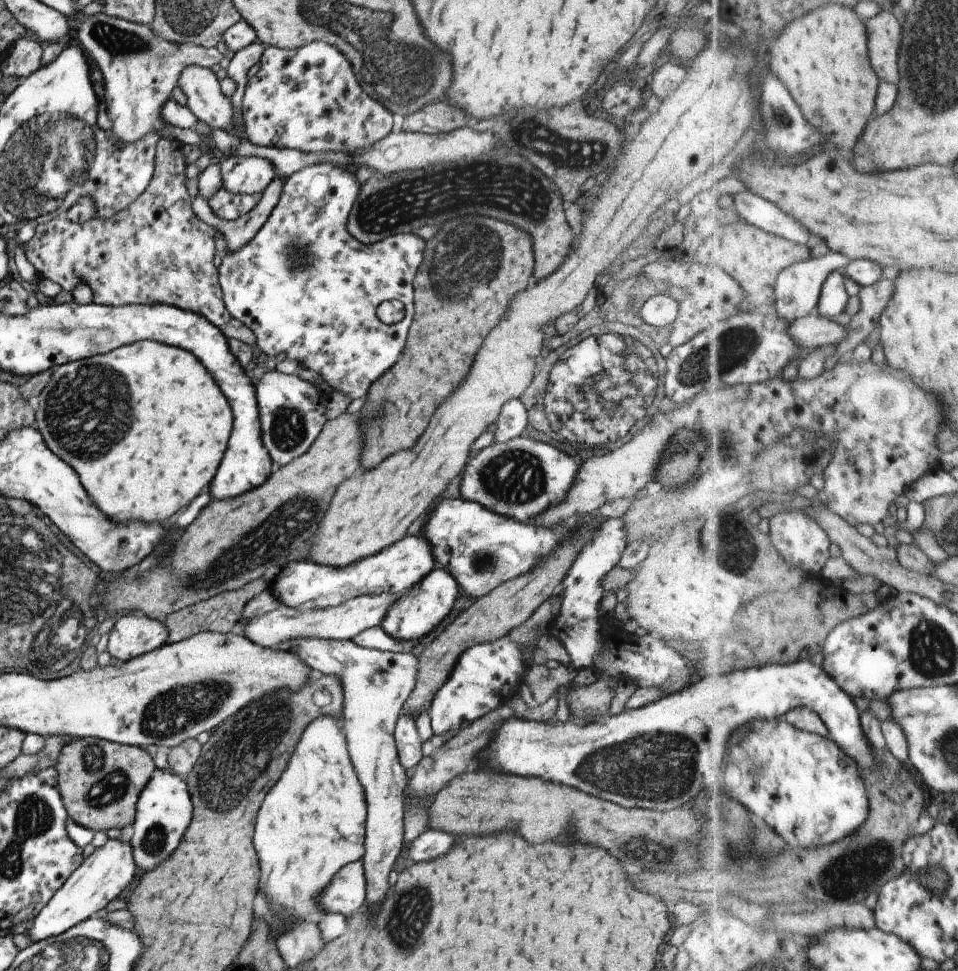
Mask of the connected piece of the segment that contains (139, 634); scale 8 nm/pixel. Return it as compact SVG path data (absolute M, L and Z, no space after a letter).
M126 613L116 617L106 650L110 656L128 662L160 648L167 642L169 632L163 622L142 613Z

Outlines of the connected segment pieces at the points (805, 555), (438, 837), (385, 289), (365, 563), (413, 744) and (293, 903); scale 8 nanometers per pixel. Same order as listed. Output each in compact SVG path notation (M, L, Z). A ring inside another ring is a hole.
M794 509L772 516L769 521L772 540L790 564L794 564L796 568L811 574L821 573L824 570L826 562L833 557L833 540L829 531L814 516L810 516L806 509Z
M428 828L407 844L403 854L410 864L438 858L450 850L454 840L450 834Z
M328 162L306 166L306 168L291 174L284 183L278 204L270 213L264 226L260 228L254 238L250 239L250 242L241 246L237 251L228 251L218 268L219 283L222 287L223 299L228 312L233 318L240 320L254 332L257 338L257 347L260 348L261 352L268 356L276 356L280 352L286 352L286 359L294 359L296 364L300 361L306 369L319 372L333 389L347 394L351 400L366 397L373 382L377 381L378 378L396 364L406 346L407 334L415 313L413 280L417 270L421 267L426 242L426 240L414 233L398 233L372 244L364 244L357 241L347 229L350 211L353 209L354 202L357 201L357 196L361 193L363 185L356 179L355 174L355 169L351 167L345 169L342 166L336 166ZM392 299L402 301L405 306L405 315L399 326L387 325L377 315L378 306L382 302L391 301Z
M407 535L378 554L353 562L344 568L328 567L310 561L288 562L272 578L270 590L283 602L295 609L312 610L333 607L347 600L381 594L398 595L411 589L426 578L436 566L429 542L422 536Z
M401 713L395 726L395 743L402 766L410 774L422 760L422 741L416 730L415 718L412 715Z
M320 715L302 734L284 774L275 782L269 791L265 794L262 808L258 812L258 820L256 820L256 830L254 831L254 848L256 849L261 868L261 877L258 883L259 892L264 895L268 903L268 915L264 920L269 924L273 937L285 929L286 923L293 923L300 919L314 919L322 914L322 910L317 905L317 898L324 890L324 887L332 880L332 877L348 863L360 861L365 853L365 822L367 821L367 802L365 797L365 790L362 783L358 780L356 771L354 770L352 761L350 760L349 750L346 750L347 742L345 734L341 726L340 718L330 715Z

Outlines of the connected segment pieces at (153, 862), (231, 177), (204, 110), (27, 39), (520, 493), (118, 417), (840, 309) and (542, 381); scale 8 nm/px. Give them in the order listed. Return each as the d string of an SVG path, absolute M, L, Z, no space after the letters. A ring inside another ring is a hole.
M156 770L152 778L140 794L135 813L135 822L132 824L132 854L134 862L147 872L162 864L168 856L181 844L185 830L189 827L193 815L193 802L187 782L170 770Z
M232 155L219 163L223 186L234 194L261 193L276 177L275 166L262 157Z
M190 65L185 69L182 69L178 84L178 87L182 89L182 92L187 98L187 107L197 116L198 120L203 120L212 129L222 129L237 134L242 140L246 140L245 132L241 135L239 131L234 128L234 110L232 110L232 104L227 96L221 91L220 80L217 74L212 71L211 68Z
M25 35L24 38L20 38L13 45L10 56L5 58L2 64L3 76L26 79L41 68L42 52L42 46L30 36Z
M520 436L494 441L467 464L461 474L459 496L492 512L527 523L549 506L561 502L569 493L579 469L577 459L558 448Z
M150 340L55 367L52 378L35 401L33 427L40 432L44 444L78 474L78 480L94 506L118 526L126 526L128 522L162 523L180 508L188 506L204 486L212 482L233 429L230 403L199 358L182 347ZM126 398L130 408L128 436Z
M843 270L832 272L822 290L822 298L817 311L826 318L838 317L846 312L852 296L846 284L846 273Z
M617 333L591 335L580 342L565 343L546 354L540 360L533 381L519 399L526 407L529 424L534 430L599 449L600 444L614 442L615 447L616 442L614 450L618 450L619 445L626 444L622 444L620 436L625 437L630 428L648 414L659 376L654 354L642 342Z

